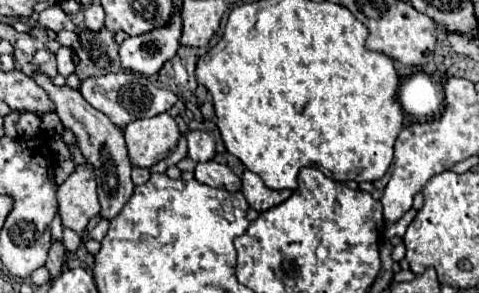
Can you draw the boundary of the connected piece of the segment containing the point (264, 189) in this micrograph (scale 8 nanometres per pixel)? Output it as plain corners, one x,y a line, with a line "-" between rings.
247,169
243,171
241,181
243,181
241,193
245,195
249,207
253,207
253,209
259,211
259,213
261,213
261,211
267,211
267,209
271,209
271,207
275,207
275,205
279,205
279,203
283,201
283,197
281,197
279,191
269,189
269,187
261,181
259,175
255,175
255,173
247,171

